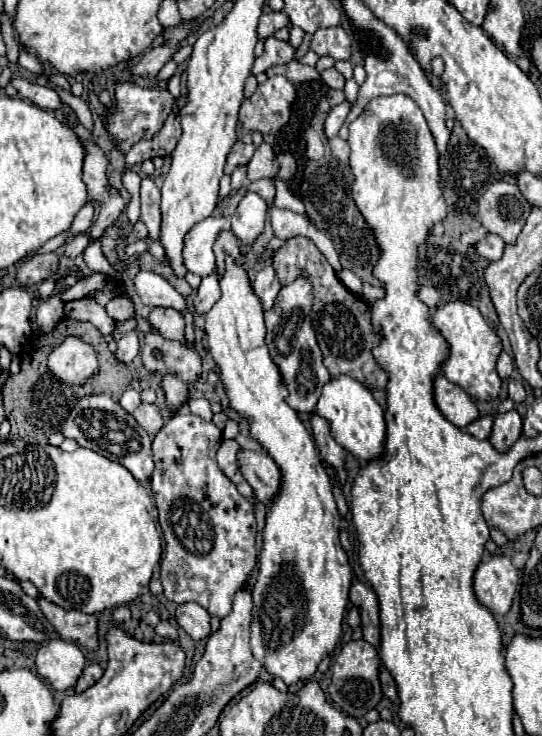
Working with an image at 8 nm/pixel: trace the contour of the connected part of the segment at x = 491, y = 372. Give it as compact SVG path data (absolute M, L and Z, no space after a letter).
M454 301L440 305L432 317L432 325L446 337L450 343L450 353L448 359L442 365L442 375L462 387L470 397L476 399L490 399L500 393L500 377L496 373L496 359L502 351L502 343L496 335L496 331L484 321L480 311L468 303Z

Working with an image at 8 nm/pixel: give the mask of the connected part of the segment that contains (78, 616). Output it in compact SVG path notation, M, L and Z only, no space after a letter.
M42 595L38 597L38 605L62 639L80 643L86 649L98 647L98 637L96 637L98 621L94 615L86 615L80 611L66 611Z

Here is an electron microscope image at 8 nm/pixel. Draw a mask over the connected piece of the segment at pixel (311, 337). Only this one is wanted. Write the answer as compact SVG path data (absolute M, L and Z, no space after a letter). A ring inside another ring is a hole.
M298 275L290 285L284 285L276 297L276 303L272 309L264 313L266 321L266 343L270 349L270 355L274 363L280 367L282 379L290 391L286 403L296 409L298 413L312 413L316 407L316 401L320 397L320 391L324 383L330 379L328 369L322 363L322 353L312 329L312 303L314 303L314 293L312 293L312 283L306 275Z

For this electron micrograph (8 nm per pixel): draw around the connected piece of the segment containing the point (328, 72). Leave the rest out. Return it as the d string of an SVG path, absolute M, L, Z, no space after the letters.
M334 67L320 71L320 77L322 77L322 81L324 81L328 87L332 87L332 89L342 89L342 87L344 87L344 81L346 81Z

